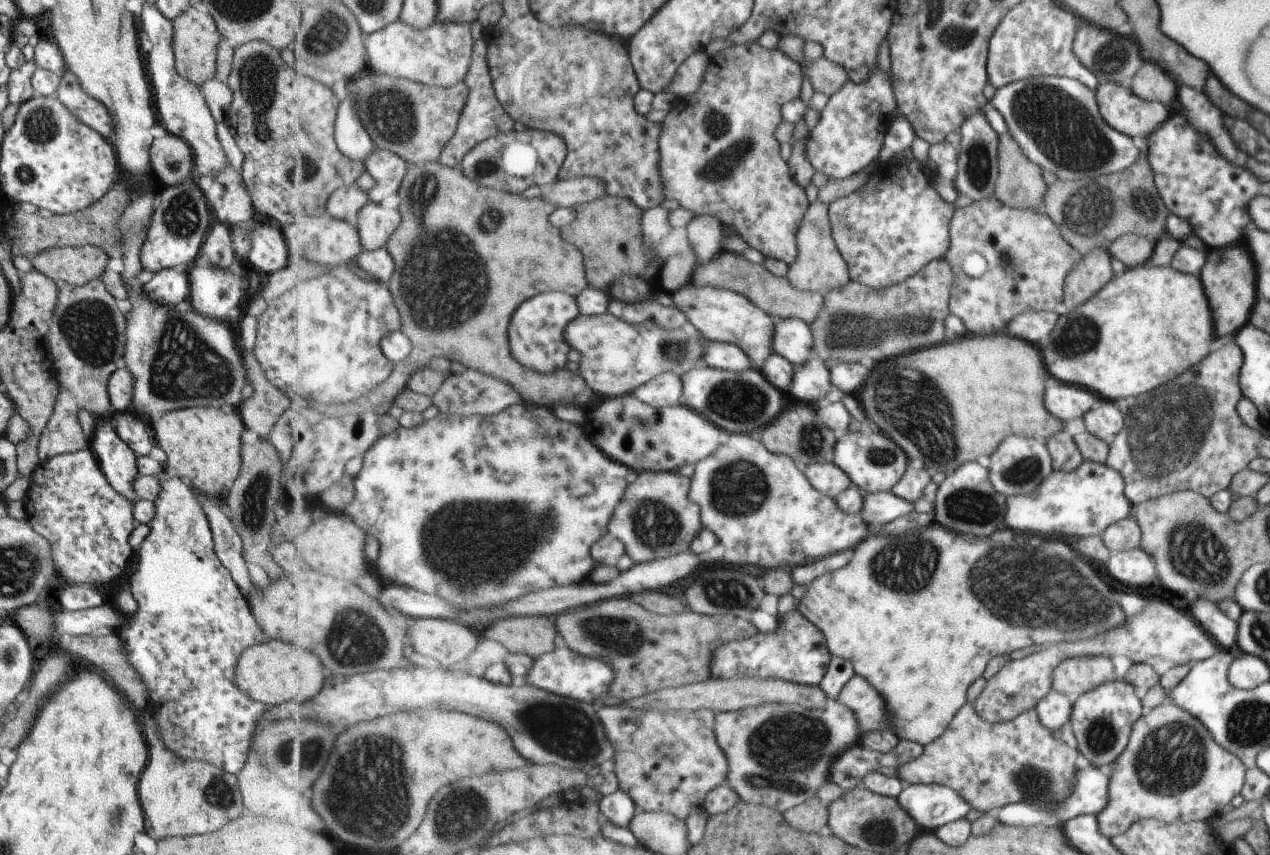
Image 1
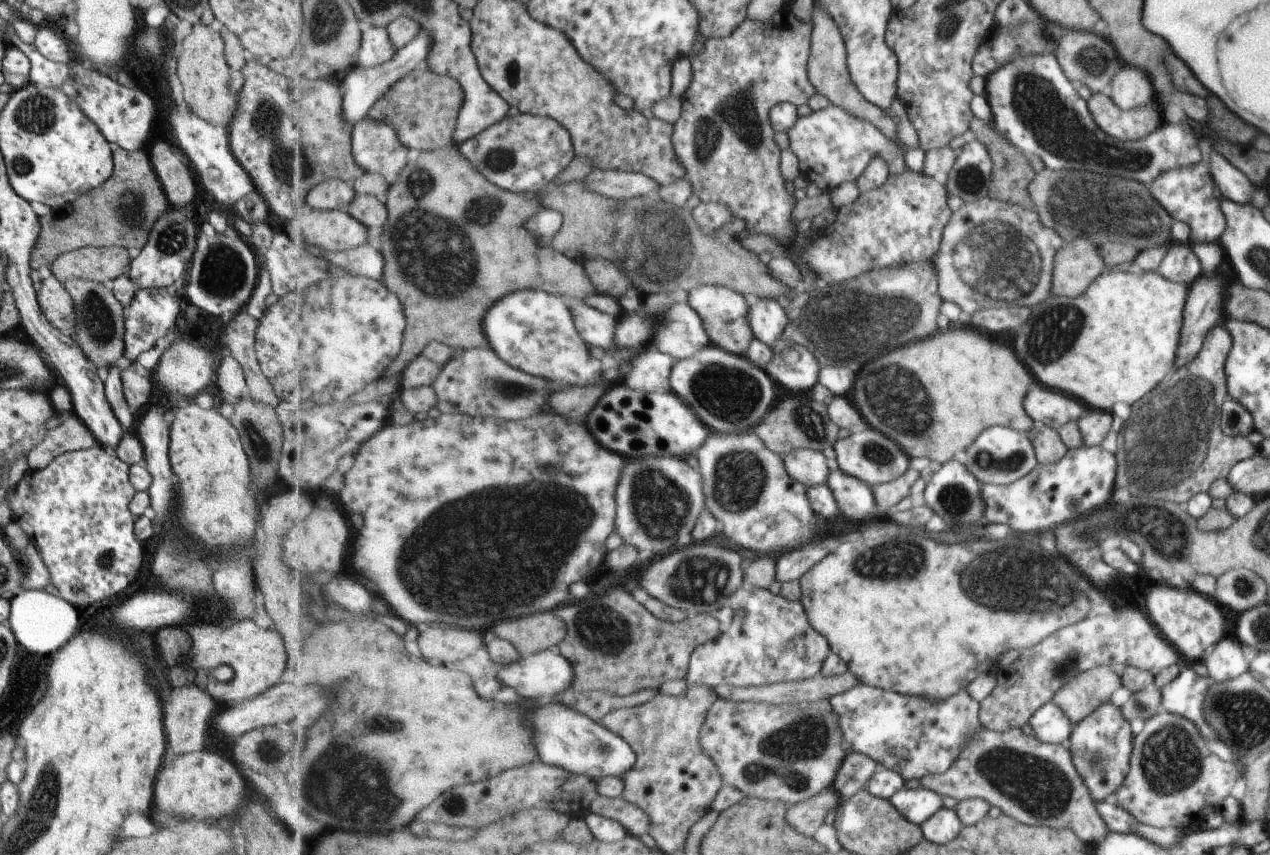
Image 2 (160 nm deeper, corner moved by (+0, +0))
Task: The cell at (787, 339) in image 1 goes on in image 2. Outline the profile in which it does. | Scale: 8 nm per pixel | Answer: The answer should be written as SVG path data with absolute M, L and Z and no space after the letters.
M749 295L746 299L750 306L748 319L756 338L760 338L771 348L774 348L774 344L779 339L787 338L784 336L784 332L790 318L786 313L786 308L783 308L775 299L755 295Z

